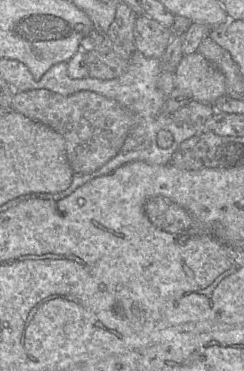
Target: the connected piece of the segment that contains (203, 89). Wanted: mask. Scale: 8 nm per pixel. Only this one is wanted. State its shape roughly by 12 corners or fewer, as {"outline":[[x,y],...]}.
{"outline":[[199,52],[182,57],[175,82],[211,105],[227,93],[224,74]]}

